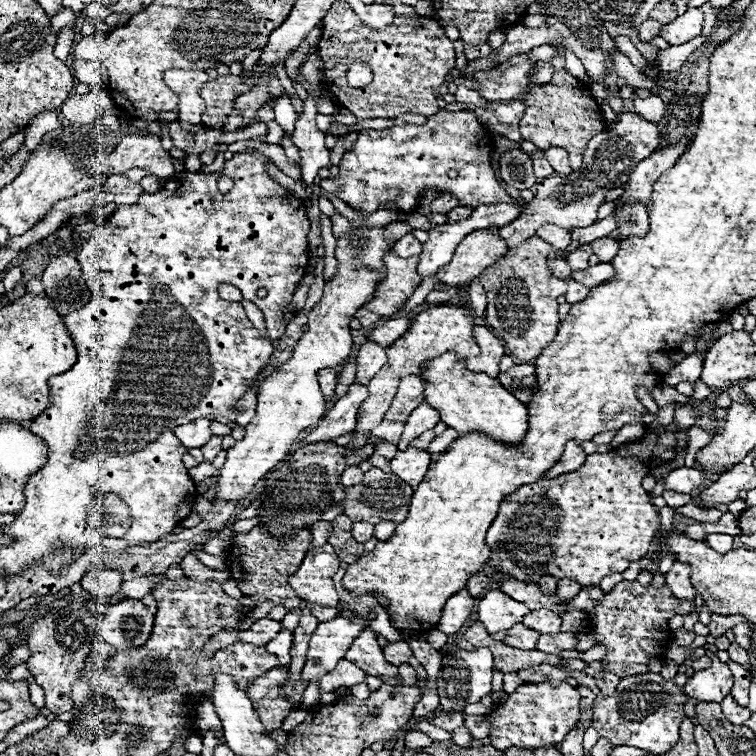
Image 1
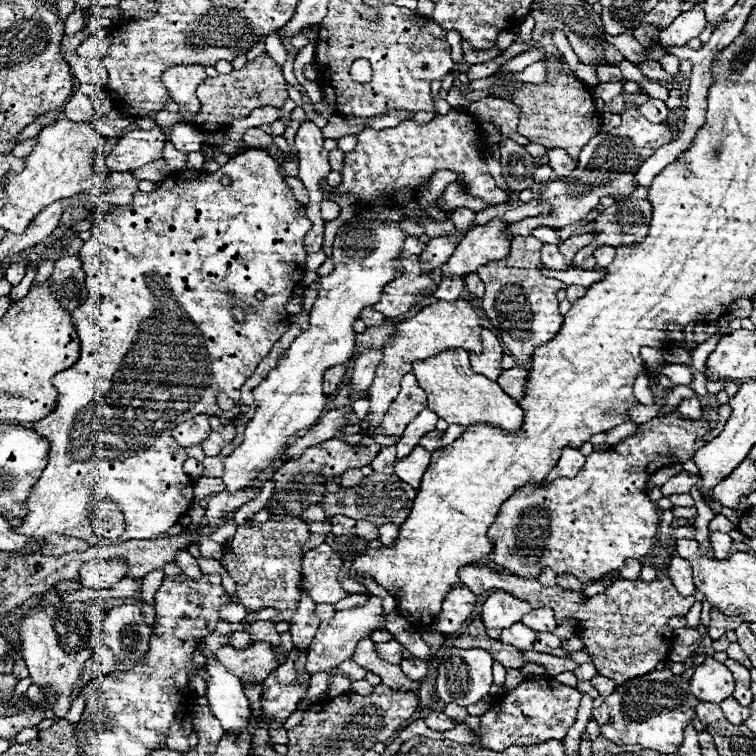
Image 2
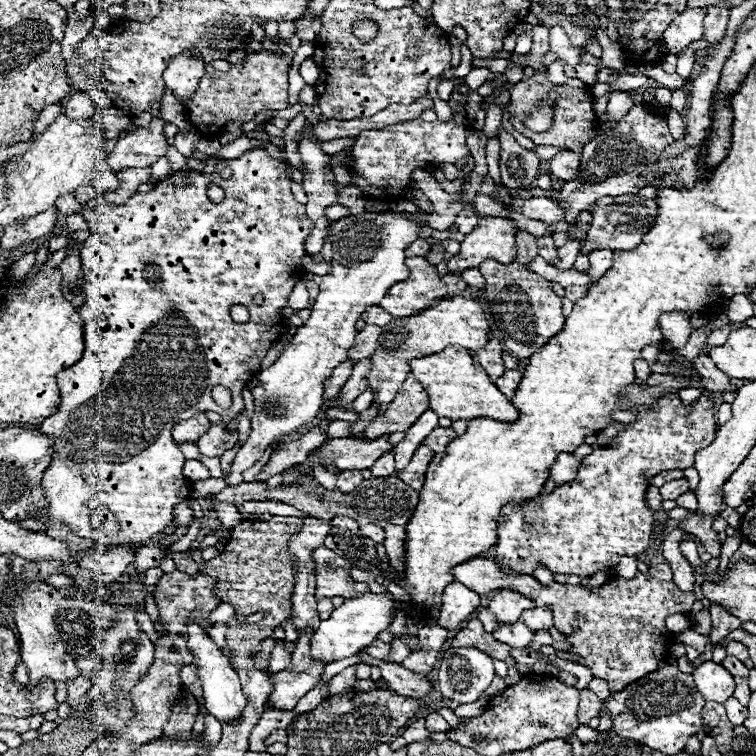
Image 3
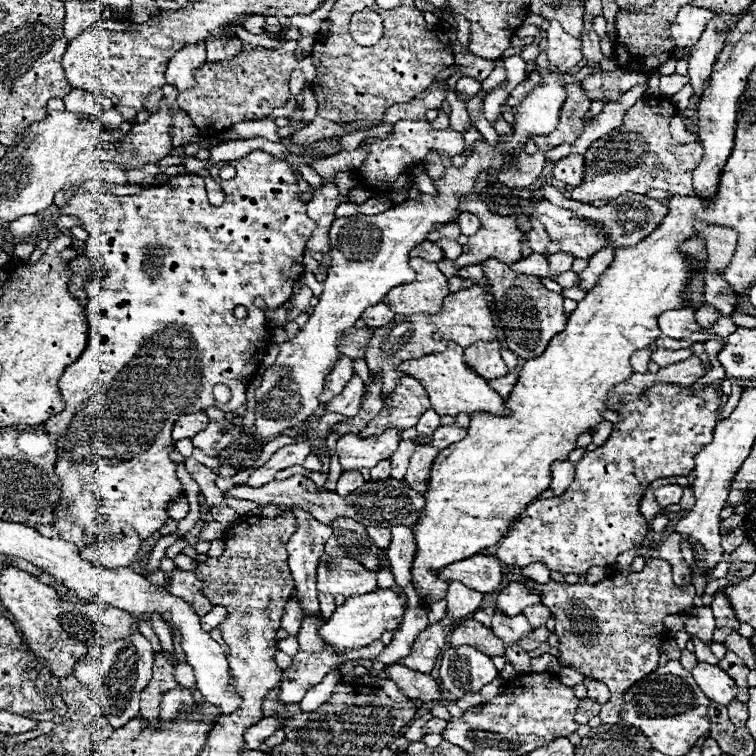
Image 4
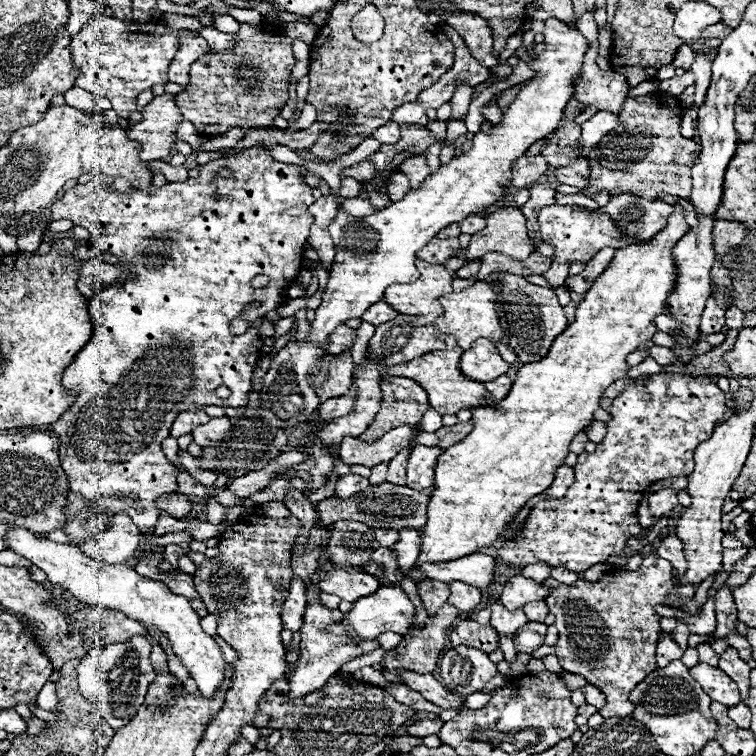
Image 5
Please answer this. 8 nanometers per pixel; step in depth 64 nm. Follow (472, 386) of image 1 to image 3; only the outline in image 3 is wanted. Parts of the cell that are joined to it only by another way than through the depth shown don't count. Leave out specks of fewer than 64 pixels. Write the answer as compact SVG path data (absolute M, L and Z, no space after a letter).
M452 344L450 348L430 354L418 360L410 362L412 376L424 386L424 390L430 396L430 410L434 410L438 416L450 418L450 420L472 420L478 416L488 416L500 422L514 422L518 418L518 410L510 404L510 400L492 384L492 380L474 366L474 360L466 352L466 348Z

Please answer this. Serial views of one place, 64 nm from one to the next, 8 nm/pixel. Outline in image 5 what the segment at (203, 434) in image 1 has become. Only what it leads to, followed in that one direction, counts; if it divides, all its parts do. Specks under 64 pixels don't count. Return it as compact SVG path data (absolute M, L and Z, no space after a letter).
M194 408L194 410L186 410L186 412L180 412L176 418L174 418L174 424L170 428L170 434L174 438L182 436L182 434L190 434L192 428L200 426L200 424L206 424L210 420L210 416L202 410L202 408Z

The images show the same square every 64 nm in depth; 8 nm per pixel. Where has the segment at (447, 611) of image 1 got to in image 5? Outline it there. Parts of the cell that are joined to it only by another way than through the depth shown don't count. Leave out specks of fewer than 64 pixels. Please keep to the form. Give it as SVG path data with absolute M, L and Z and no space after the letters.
M450 582L448 602L456 606L460 612L472 612L482 602L482 590L468 586L464 582Z

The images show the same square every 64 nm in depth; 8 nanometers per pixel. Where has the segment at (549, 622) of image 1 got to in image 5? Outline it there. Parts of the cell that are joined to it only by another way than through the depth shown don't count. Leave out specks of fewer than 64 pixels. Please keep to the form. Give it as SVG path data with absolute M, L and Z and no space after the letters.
M544 600L530 602L530 604L526 604L524 614L526 614L528 620L532 620L532 622L544 622L544 618L548 616L548 606L546 606Z

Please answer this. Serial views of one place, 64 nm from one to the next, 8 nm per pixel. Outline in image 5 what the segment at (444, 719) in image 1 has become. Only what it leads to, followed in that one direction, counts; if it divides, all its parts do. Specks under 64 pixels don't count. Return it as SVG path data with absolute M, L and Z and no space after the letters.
M434 718L434 720L418 720L418 722L414 722L410 728L408 728L408 734L410 736L418 736L418 738L424 738L424 736L428 736L428 734L438 734L440 732L440 728L442 728L442 720L438 720L438 718Z

